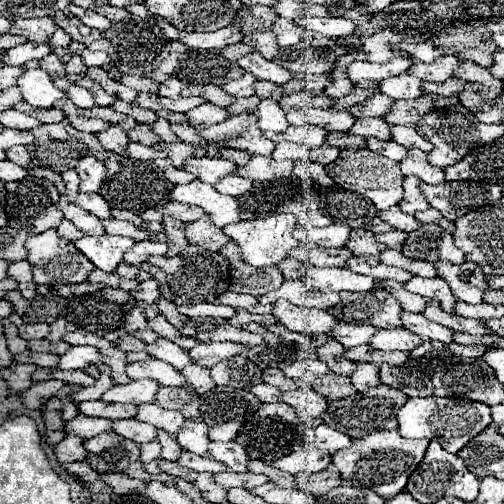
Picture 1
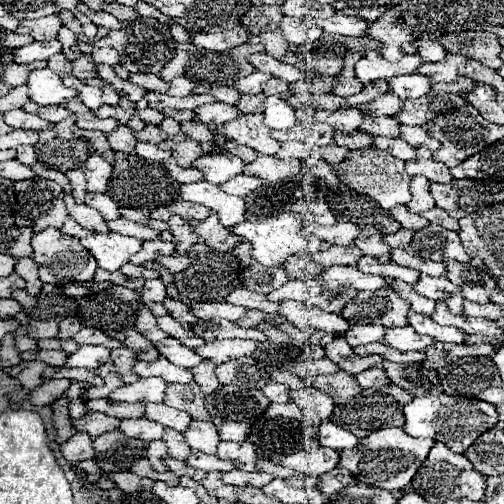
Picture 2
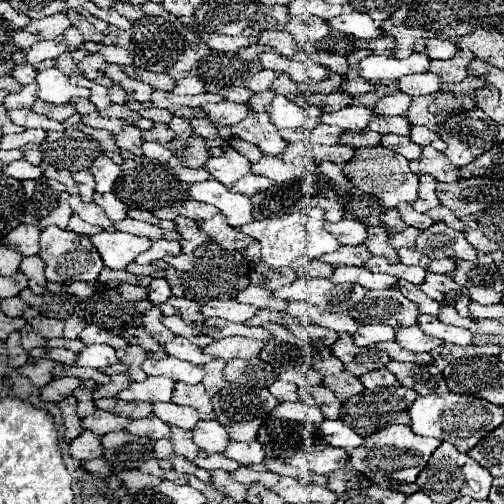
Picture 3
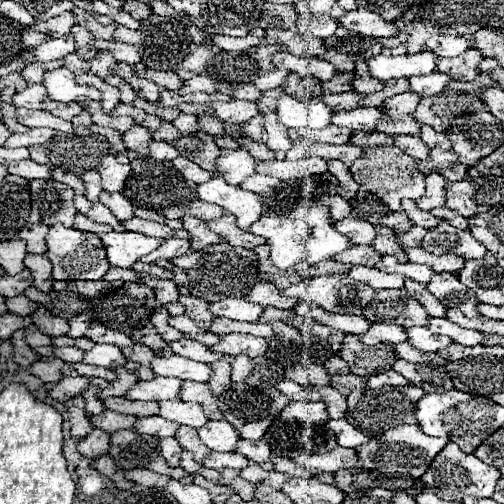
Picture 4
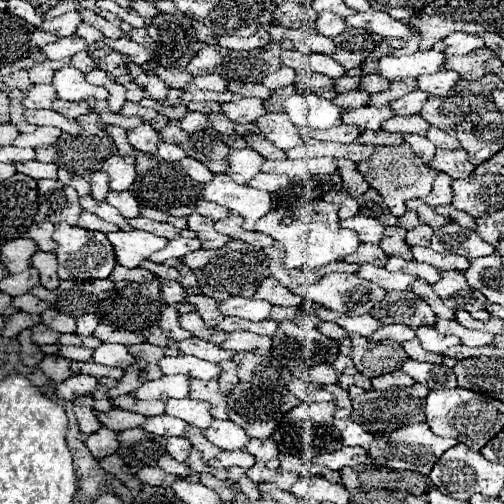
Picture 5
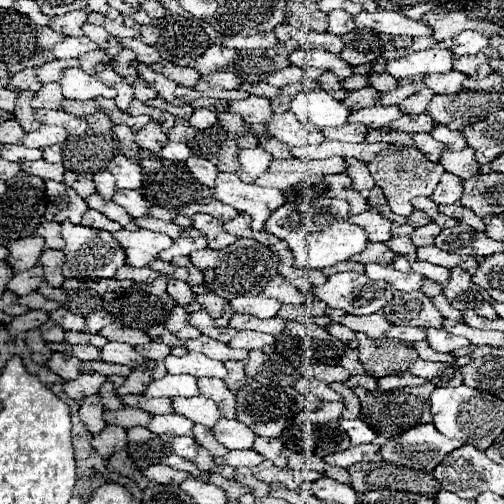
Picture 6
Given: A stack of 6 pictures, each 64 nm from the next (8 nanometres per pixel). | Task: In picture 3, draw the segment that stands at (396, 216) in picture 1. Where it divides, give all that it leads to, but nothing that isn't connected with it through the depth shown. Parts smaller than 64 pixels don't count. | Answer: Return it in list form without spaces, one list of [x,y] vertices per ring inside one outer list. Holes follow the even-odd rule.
[[[398,204],[398,214],[400,218],[406,222],[406,226],[414,226],[414,228],[420,228],[420,230],[426,230],[434,224],[434,220],[426,214],[420,214],[412,208],[412,204]]]

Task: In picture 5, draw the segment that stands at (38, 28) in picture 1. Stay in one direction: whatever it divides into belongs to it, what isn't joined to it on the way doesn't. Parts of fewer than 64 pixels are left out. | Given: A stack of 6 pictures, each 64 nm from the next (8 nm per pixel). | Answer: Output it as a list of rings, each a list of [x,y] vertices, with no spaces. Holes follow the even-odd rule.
[[[66,12],[60,18],[44,20],[44,24],[40,26],[40,30],[52,32],[56,36],[72,36],[76,32],[78,24],[80,24],[80,14],[78,12]]]

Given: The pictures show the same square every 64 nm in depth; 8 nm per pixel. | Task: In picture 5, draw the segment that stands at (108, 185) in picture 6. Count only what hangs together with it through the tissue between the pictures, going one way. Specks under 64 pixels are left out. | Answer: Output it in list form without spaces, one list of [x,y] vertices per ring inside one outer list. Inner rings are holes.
[[[92,172],[90,174],[90,196],[94,200],[104,200],[106,192],[108,192],[108,174],[106,172]]]

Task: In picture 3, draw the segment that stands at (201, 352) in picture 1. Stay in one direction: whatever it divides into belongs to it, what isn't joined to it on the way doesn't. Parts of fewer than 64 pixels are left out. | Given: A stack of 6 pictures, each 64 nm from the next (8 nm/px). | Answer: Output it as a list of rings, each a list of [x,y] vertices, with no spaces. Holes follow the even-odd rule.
[[[222,338],[212,342],[210,346],[204,346],[202,352],[210,354],[214,358],[222,358],[222,360],[232,360],[232,358],[254,358],[260,354],[264,342],[260,340],[252,340],[252,338]]]

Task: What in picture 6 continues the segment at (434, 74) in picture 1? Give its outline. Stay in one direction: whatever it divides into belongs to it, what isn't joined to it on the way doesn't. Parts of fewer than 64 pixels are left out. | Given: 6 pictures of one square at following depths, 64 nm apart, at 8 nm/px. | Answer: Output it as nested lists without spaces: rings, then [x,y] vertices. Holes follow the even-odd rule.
[[[478,52],[474,56],[460,56],[454,62],[454,70],[462,72],[470,78],[484,78],[484,76],[492,74],[492,68],[488,62],[494,58],[498,58],[496,52],[492,52],[490,56],[488,56],[488,52]]]

